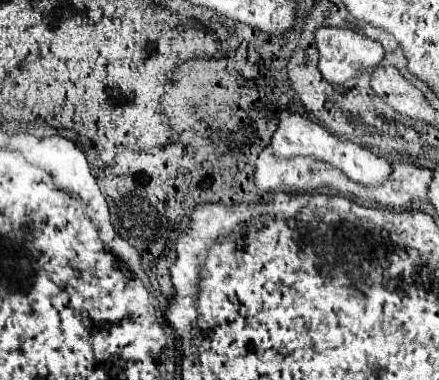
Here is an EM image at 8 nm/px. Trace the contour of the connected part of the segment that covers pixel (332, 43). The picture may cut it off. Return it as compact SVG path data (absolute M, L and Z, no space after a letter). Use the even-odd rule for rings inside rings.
M321 26L315 30L315 46L319 52L319 70L325 76L325 80L329 80L331 84L343 84L345 80L353 78L355 74L363 72L363 70L371 70L375 66L381 64L383 60L383 46L359 32L353 30L345 30L345 28L329 28L329 26Z

